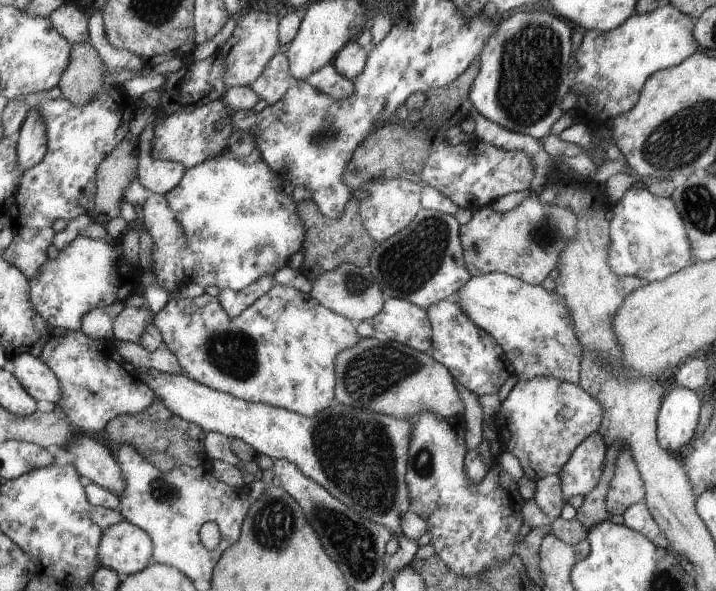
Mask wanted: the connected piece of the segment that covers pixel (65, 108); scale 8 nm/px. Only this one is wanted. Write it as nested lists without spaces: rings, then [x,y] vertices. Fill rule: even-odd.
[[[122,84],[107,85],[102,93],[98,93],[87,105],[78,106],[64,98],[42,99],[36,108],[40,111],[46,127],[47,153],[44,158],[30,169],[23,172],[22,181],[15,197],[12,216],[14,225],[13,240],[3,252],[4,258],[12,266],[18,267],[28,278],[39,278],[40,269],[49,259],[47,248],[53,244],[56,232],[52,223],[58,218],[68,221],[80,215],[94,216],[95,194],[98,192],[98,170],[104,158],[114,152],[120,142],[126,140],[129,133],[130,121],[138,109],[136,100],[128,95]]]

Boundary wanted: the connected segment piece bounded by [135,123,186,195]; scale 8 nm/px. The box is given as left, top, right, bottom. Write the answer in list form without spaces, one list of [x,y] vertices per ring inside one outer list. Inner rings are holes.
[[[156,123],[146,126],[139,135],[139,165],[135,174],[146,190],[165,195],[182,180],[186,168],[183,164],[155,159],[151,155],[151,141],[155,126]]]

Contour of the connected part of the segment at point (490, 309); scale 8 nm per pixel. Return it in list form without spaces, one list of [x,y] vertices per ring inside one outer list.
[[[486,273],[472,277],[460,287],[454,296],[462,310],[502,347],[512,374],[527,381],[536,377],[554,377],[562,382],[580,382],[582,376],[583,345],[575,333],[574,319],[567,302],[555,290],[548,291],[542,285],[525,283],[523,279],[504,273]]]

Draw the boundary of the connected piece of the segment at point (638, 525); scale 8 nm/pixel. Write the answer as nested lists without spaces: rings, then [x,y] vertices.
[[[642,501],[632,505],[622,515],[624,516],[624,525],[639,531],[640,534],[647,535],[657,547],[667,547],[666,537],[662,535],[662,528],[655,521],[655,517],[647,507],[646,502]]]

